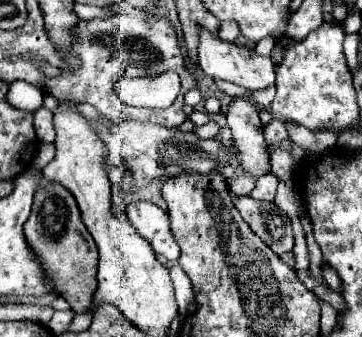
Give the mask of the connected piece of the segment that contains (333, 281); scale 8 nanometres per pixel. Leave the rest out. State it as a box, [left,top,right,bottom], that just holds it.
[323,266,341,294]

